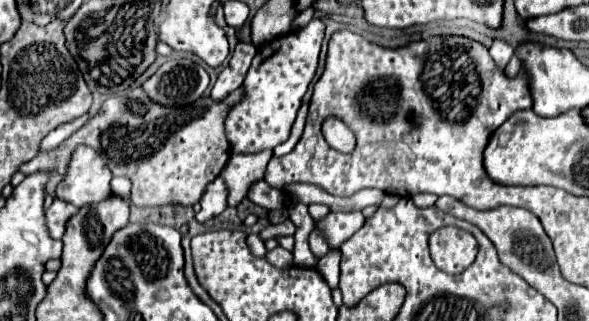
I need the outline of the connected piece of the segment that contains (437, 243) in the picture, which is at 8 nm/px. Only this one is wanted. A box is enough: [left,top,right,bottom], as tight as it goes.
[429,228,478,274]

